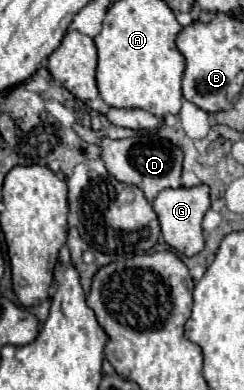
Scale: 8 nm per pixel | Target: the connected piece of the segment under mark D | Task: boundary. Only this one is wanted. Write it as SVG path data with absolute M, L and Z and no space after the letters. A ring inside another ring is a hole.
M142 132L132 138L124 140L102 140L102 160L106 164L106 170L120 182L132 184L140 188L148 202L154 202L154 198L166 190L166 188L180 188L180 174L182 174L182 150L170 144L168 140L162 140L154 132Z

